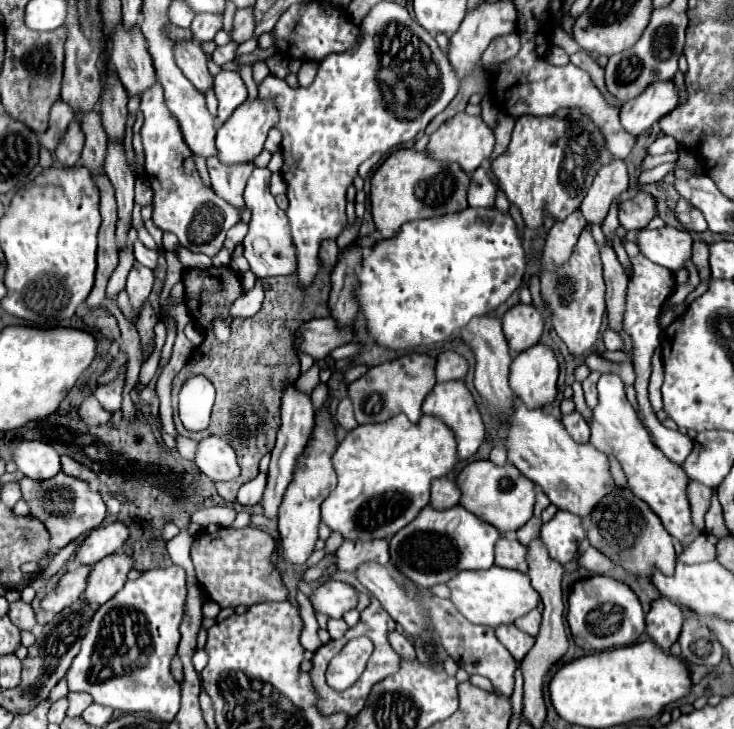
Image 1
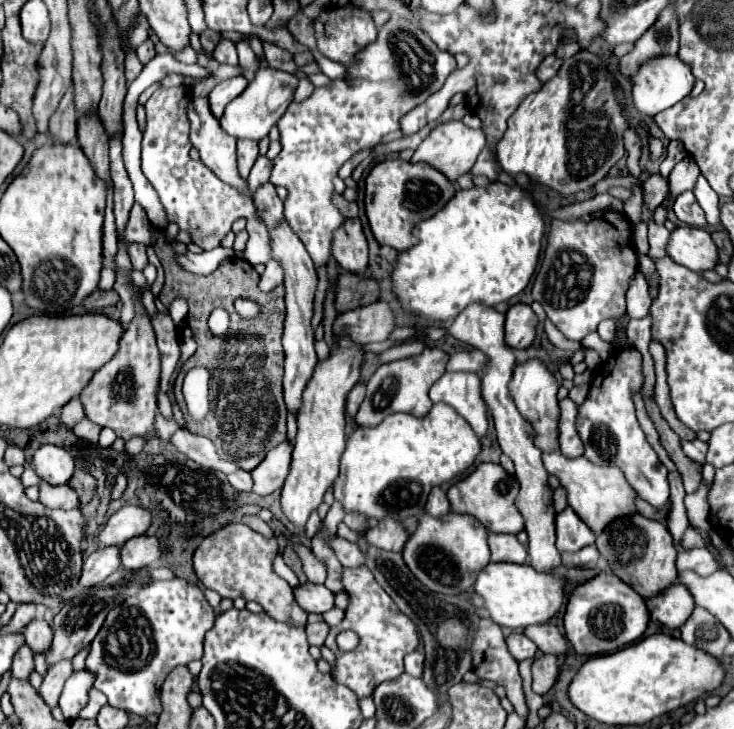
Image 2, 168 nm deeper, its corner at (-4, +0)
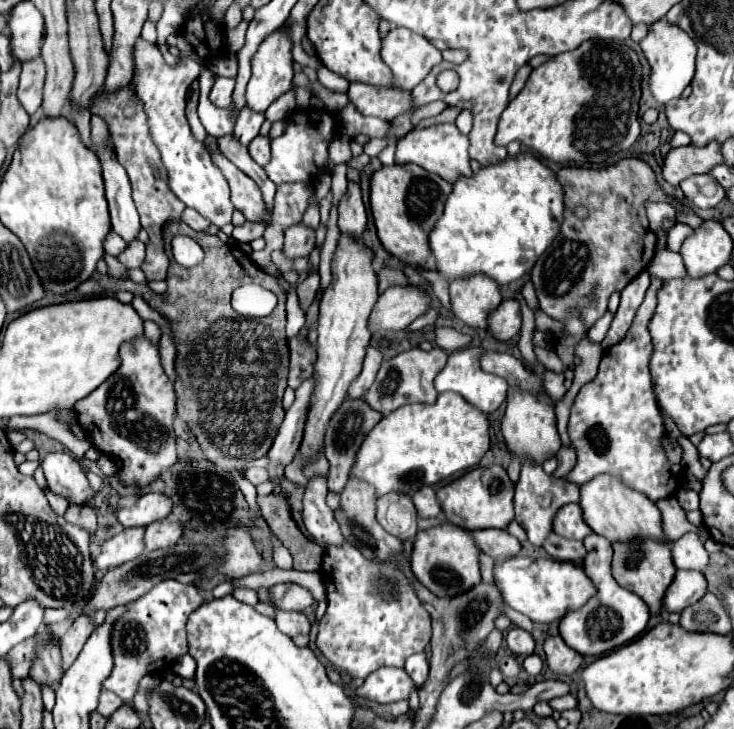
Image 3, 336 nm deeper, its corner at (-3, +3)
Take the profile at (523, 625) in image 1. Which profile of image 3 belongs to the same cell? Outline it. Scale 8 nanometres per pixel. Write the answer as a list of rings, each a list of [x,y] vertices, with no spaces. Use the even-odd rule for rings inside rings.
[[[547,637],[543,647],[545,661],[549,669],[557,675],[573,675],[583,663],[583,657],[577,651],[569,649],[561,637]]]

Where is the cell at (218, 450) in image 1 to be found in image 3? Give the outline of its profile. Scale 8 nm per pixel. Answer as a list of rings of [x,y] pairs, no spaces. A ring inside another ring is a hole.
[[[251,467],[251,469],[247,469],[245,475],[253,485],[259,485],[259,483],[265,483],[265,481],[275,481],[275,477],[265,467]]]

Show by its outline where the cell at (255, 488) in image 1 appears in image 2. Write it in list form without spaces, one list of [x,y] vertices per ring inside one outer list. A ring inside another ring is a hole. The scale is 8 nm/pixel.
[[[288,442],[268,452],[268,456],[258,464],[258,468],[250,472],[254,480],[252,494],[268,496],[274,490],[280,490],[284,486],[290,468],[290,454],[292,454],[292,446]]]

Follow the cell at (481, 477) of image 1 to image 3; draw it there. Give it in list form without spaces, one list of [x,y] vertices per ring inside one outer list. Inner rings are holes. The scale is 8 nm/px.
[[[493,465],[487,469],[467,471],[463,477],[441,487],[437,491],[437,499],[441,503],[445,519],[453,525],[459,525],[467,531],[489,527],[505,529],[513,519],[513,489],[515,485],[507,477],[507,471],[501,465]]]

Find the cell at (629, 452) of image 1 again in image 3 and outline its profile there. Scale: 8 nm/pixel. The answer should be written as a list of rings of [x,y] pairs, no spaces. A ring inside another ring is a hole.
[[[653,277],[645,301],[637,309],[625,339],[605,351],[597,377],[585,383],[575,397],[569,419],[569,437],[577,453],[577,465],[567,475],[567,481],[571,483],[583,485],[591,481],[591,477],[611,473],[631,489],[645,493],[651,501],[669,497],[679,487],[679,467],[669,463],[661,445],[667,431],[649,375],[653,343],[647,325],[651,321],[651,313],[655,313],[657,293],[661,287],[663,279]]]

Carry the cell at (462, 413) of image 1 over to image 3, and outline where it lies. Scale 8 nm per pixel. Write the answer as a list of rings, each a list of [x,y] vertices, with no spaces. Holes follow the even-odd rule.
[[[473,345],[473,347],[465,347],[465,349],[459,349],[459,351],[451,353],[447,365],[435,377],[435,389],[439,393],[443,393],[443,391],[455,391],[455,393],[463,395],[471,405],[475,405],[477,409],[481,409],[483,413],[493,413],[495,409],[499,409],[499,405],[507,397],[507,381],[503,377],[485,373],[481,369],[481,365],[479,365],[479,353],[483,353],[483,351],[485,349],[481,345]]]

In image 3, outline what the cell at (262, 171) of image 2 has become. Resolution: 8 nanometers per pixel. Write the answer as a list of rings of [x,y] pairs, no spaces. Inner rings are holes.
[[[257,135],[255,141],[251,141],[251,157],[263,167],[269,161],[269,153],[271,153],[269,135]]]

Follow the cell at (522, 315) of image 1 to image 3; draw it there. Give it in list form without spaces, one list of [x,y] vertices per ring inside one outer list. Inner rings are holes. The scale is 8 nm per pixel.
[[[503,299],[495,313],[491,313],[487,331],[497,339],[497,341],[509,341],[515,337],[521,329],[521,309],[515,299]]]

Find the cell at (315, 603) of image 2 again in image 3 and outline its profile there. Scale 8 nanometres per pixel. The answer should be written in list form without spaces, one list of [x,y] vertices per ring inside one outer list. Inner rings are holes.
[[[279,583],[271,587],[271,603],[283,611],[303,611],[313,605],[313,597],[295,583]]]

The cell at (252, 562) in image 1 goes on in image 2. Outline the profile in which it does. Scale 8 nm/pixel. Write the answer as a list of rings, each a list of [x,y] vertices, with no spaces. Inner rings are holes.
[[[232,522],[212,532],[200,542],[200,546],[194,552],[194,570],[198,580],[206,588],[216,590],[222,598],[234,600],[240,596],[244,600],[254,600],[272,618],[302,626],[306,624],[308,614],[296,604],[294,590],[290,588],[290,584],[274,572],[272,564],[276,554],[278,554],[276,538],[266,538],[240,522]]]

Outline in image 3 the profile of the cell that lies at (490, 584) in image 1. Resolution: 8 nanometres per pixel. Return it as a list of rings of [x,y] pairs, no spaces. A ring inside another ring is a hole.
[[[509,557],[495,565],[493,577],[503,593],[505,603],[511,609],[525,613],[531,621],[551,623],[561,619],[567,611],[583,607],[595,593],[595,583],[585,575],[585,571],[569,561],[555,559],[533,559],[533,557]]]

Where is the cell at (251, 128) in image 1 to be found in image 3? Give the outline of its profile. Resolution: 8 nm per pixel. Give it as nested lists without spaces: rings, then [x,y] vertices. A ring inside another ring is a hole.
[[[275,29],[275,33],[271,33],[271,37],[267,37],[267,41],[263,41],[263,45],[259,45],[259,49],[251,61],[251,79],[247,85],[247,107],[263,113],[279,95],[283,95],[285,91],[289,91],[293,87],[293,83],[291,83],[291,79],[293,79],[291,49],[293,49],[291,37],[283,29]]]

